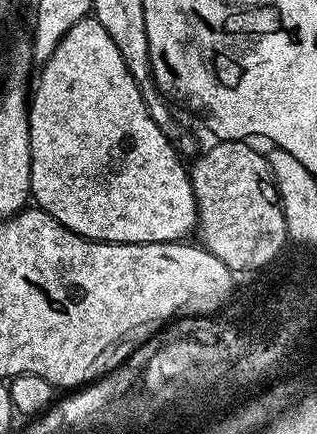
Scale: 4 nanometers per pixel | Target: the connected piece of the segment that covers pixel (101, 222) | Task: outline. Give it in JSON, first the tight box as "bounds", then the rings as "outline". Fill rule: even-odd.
{"bounds":[28,17,197,243],"outline":[[[92,17],[71,25],[40,71],[37,88],[32,88],[31,102],[28,104],[32,202],[76,235],[81,235],[84,239],[95,239],[98,243],[176,243],[192,236],[197,225],[197,202],[186,164],[181,164],[181,159],[173,148],[174,140],[165,135],[159,125],[155,125],[141,96],[141,84],[135,81],[135,77],[131,77],[123,56],[119,54],[115,41],[111,41],[107,29],[103,29],[103,25],[99,25],[99,21]]]}

